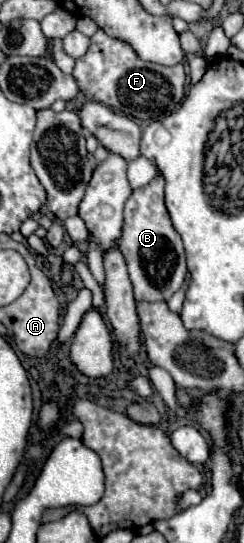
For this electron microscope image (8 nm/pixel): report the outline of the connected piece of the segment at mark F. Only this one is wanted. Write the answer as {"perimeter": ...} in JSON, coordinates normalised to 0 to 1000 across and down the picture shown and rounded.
{"perimeter":[[[406,53],[373,68],[365,94],[316,109],[299,138],[324,153],[324,164],[357,182],[447,193],[529,215],[611,223],[660,212],[717,204],[758,179],[758,123],[742,116],[676,123],[652,116],[611,116],[570,109],[545,87],[496,72],[447,68]]]}

